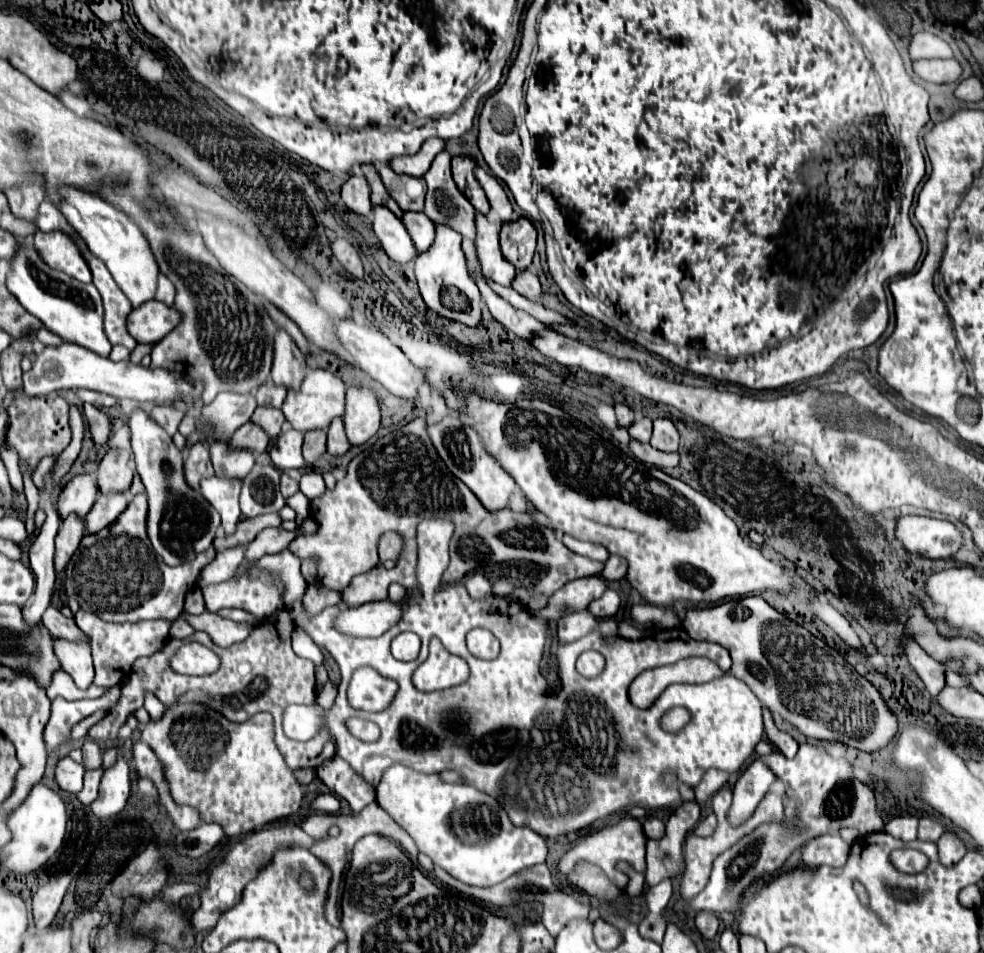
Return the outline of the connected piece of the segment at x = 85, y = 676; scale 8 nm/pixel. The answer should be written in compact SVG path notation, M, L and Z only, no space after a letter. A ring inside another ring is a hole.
M54 638L54 652L62 664L62 670L72 676L78 688L86 690L94 684L94 666L90 656L90 646L80 642L66 642Z

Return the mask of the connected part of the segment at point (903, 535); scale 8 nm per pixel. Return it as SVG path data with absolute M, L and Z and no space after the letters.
M930 516L900 518L896 536L906 550L932 560L950 558L962 548L962 532L952 522Z

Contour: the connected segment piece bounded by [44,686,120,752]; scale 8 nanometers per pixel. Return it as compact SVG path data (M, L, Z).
M120 686L110 688L110 692L106 692L102 698L96 700L76 700L76 702L68 702L64 698L54 700L52 716L44 728L44 742L48 752L70 742L70 732L76 722L94 714L100 708L114 708L118 698L120 698Z

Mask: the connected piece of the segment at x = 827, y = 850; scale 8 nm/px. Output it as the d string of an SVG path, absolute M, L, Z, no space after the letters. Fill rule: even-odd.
M824 834L810 840L802 848L802 866L844 866L848 860L850 846L842 840L840 834Z

